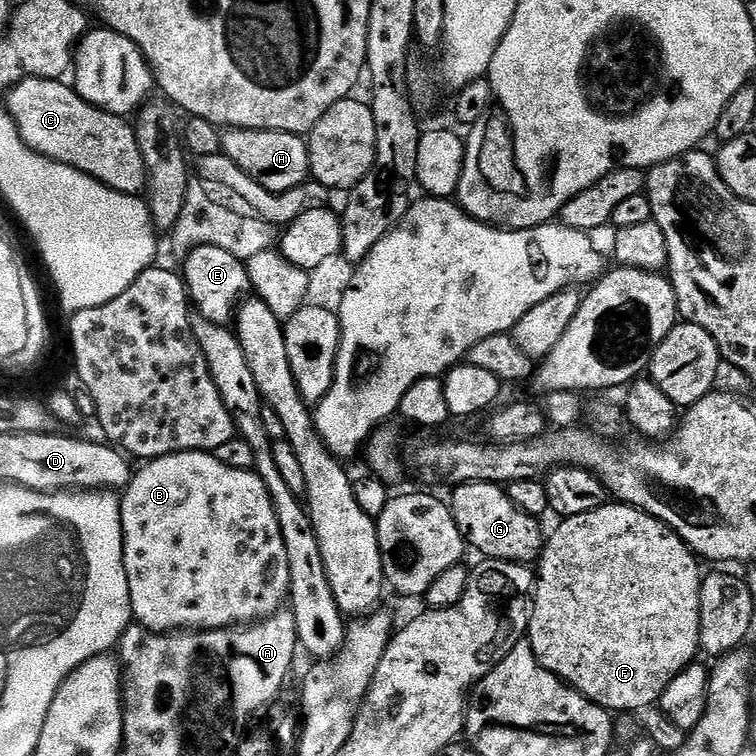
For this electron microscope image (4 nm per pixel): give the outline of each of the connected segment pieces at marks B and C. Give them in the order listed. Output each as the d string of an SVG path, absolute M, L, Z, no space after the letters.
M175 452L169 456L160 456L156 460L149 460L143 465L144 468L135 473L128 487L123 489L120 500L120 517L122 518L122 530L124 531L124 565L126 566L126 578L130 586L130 602L132 603L132 615L135 623L151 628L153 632L170 632L173 630L207 630L210 628L230 628L233 626L243 626L251 624L257 620L265 620L267 616L272 616L281 611L282 605L288 600L288 583L290 582L290 566L286 562L286 546L282 542L282 530L278 530L278 514L274 514L274 506L262 478L257 476L255 471L230 470L218 462L218 458L211 452Z
M23 80L22 83L8 89L6 99L8 99L6 111L11 114L13 122L18 126L20 136L39 156L77 168L90 178L102 182L106 187L125 192L127 196L145 191L146 173L142 150L135 127L131 123L128 125L129 121L125 117L115 116L103 108L86 102L76 93L75 87L68 85L67 88L60 80Z

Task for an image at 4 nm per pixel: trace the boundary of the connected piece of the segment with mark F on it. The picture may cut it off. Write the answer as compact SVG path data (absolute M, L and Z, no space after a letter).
M605 502L598 510L590 514L569 516L559 521L560 525L547 537L546 543L538 557L540 572L534 576L534 595L530 600L530 615L526 639L532 645L536 661L546 670L550 670L561 680L572 685L588 700L601 704L613 713L639 713L641 709L653 707L659 701L660 695L670 686L672 679L683 668L688 667L697 659L700 652L700 572L701 561L695 552L684 543L677 532L662 523L657 516L634 508L630 504Z

